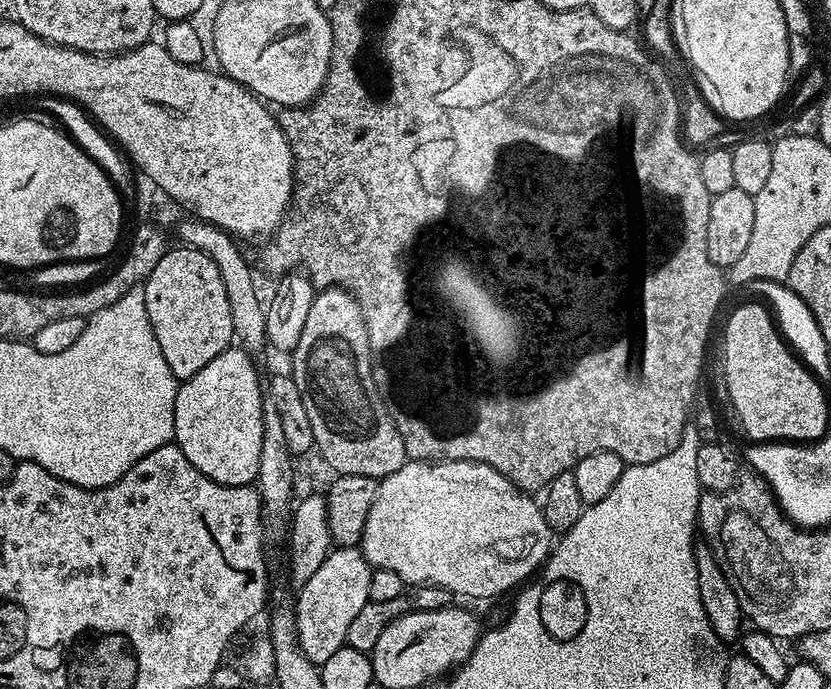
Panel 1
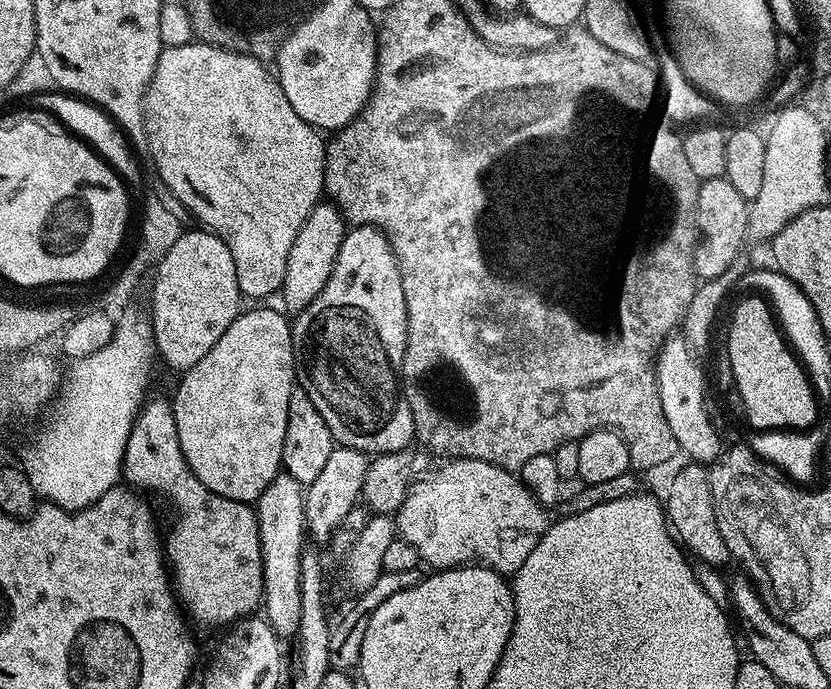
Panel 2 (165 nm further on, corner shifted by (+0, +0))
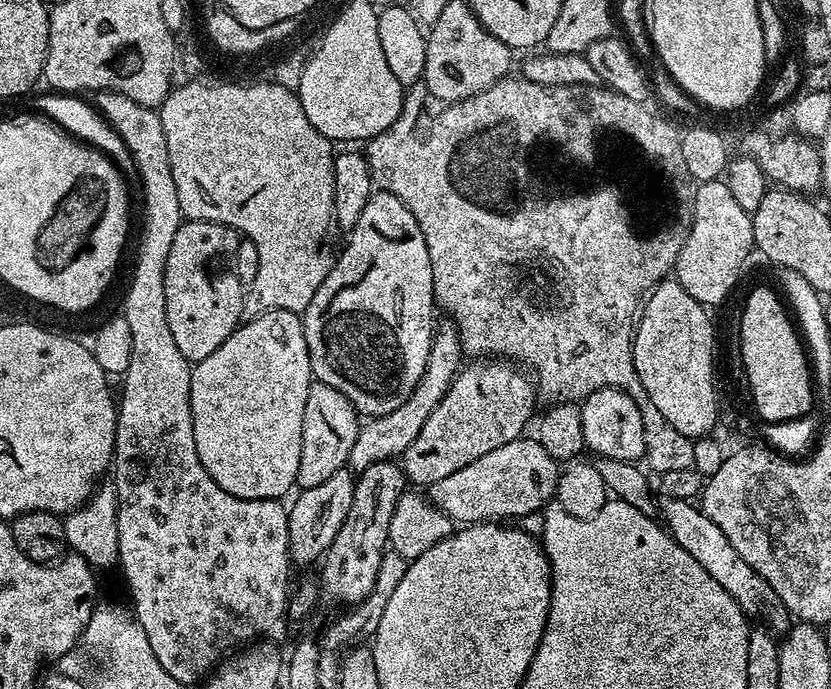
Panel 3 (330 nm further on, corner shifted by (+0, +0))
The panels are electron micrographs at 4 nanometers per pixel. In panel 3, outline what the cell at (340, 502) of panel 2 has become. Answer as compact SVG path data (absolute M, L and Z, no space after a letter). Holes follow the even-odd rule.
M445 322L441 328L439 325L432 337L430 358L426 362L424 376L418 382L414 394L410 394L410 398L406 398L406 402L402 402L402 406L398 406L398 410L390 410L390 414L361 423L360 433L358 438L354 438L354 448L350 450L350 458L347 463L347 467L353 473L364 472L366 466L370 466L374 462L403 457L410 442L414 442L414 438L418 438L418 434L422 431L422 426L426 426L426 418L430 418L430 414L436 409L438 402L442 402L442 398L450 390L456 373L462 367L460 356L462 357L462 349L459 331L448 322Z

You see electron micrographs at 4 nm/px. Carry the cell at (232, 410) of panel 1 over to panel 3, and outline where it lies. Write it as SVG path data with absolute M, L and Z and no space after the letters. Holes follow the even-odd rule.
M270 308L258 316L245 319L239 328L235 328L210 354L210 358L195 361L192 377L190 378L190 414L194 418L194 446L198 446L198 458L202 458L202 466L206 466L206 474L226 490L226 494L234 494L243 500L280 500L288 491L291 493L296 488L298 478L298 462L302 458L302 414L306 410L306 394L314 383L310 354L306 350L306 334L304 333L303 319L290 310Z

